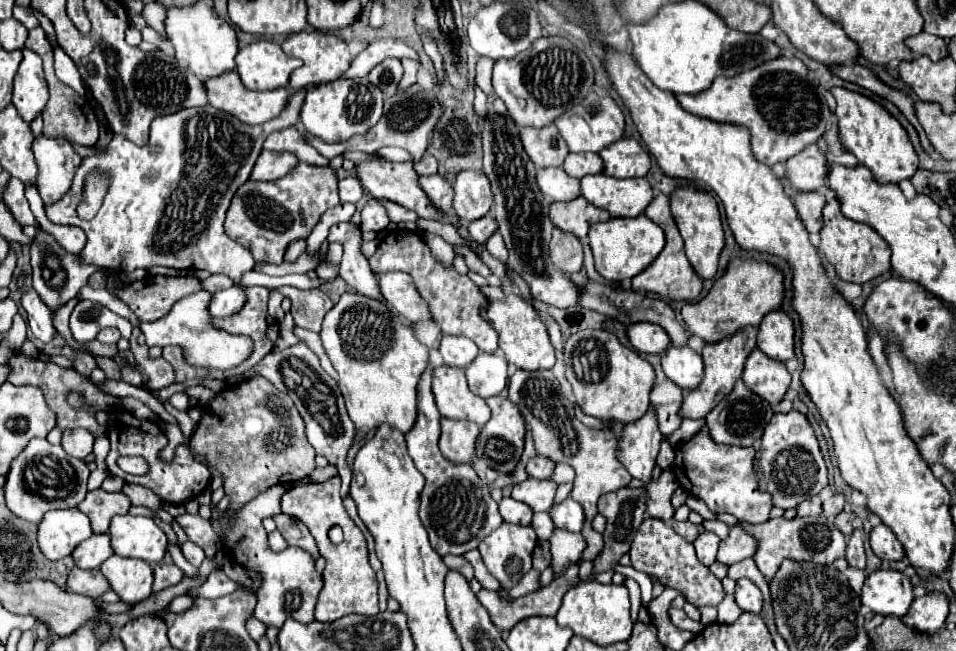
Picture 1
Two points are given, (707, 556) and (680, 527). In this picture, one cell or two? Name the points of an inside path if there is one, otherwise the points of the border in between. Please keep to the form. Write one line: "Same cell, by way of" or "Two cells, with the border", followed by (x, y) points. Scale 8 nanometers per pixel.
Two cells, with the border (693, 543), (694, 540), (696, 540), (696, 538), (698, 538), (698, 536), (705, 531)

